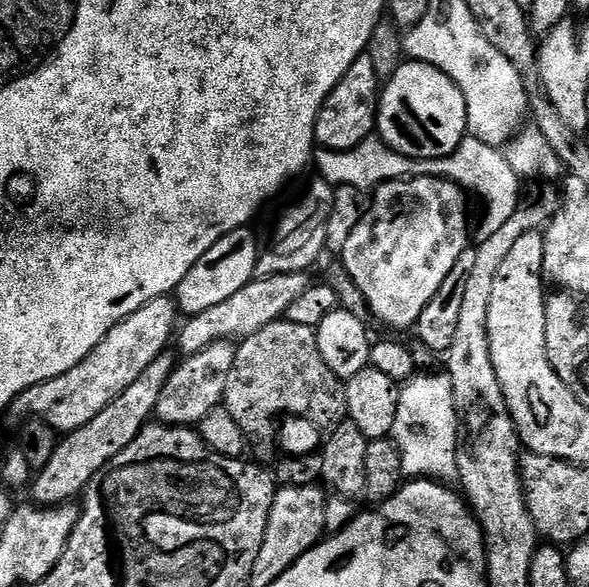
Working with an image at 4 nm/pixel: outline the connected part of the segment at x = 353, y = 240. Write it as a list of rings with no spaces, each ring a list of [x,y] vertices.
[[[422,175],[412,179],[398,179],[395,183],[383,183],[373,192],[368,206],[363,210],[355,228],[343,245],[340,260],[348,277],[360,289],[368,309],[386,327],[394,331],[406,331],[415,326],[424,313],[428,301],[436,297],[436,289],[444,285],[444,277],[452,273],[452,265],[468,249],[466,243],[466,199],[463,188],[449,179]]]

